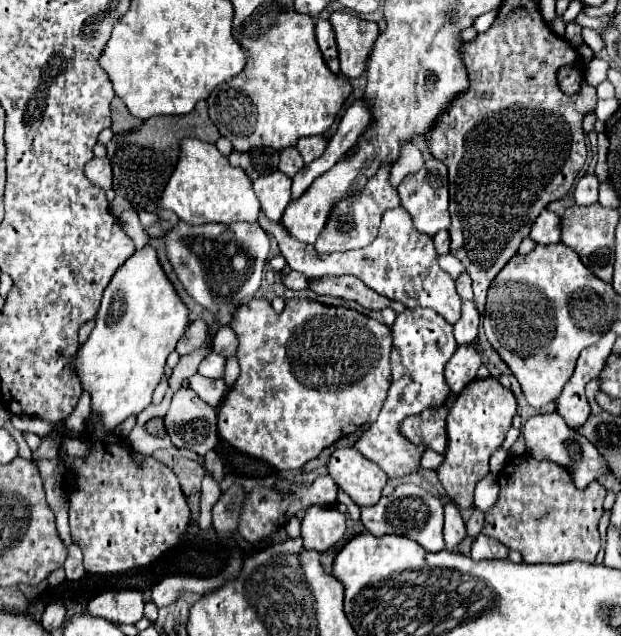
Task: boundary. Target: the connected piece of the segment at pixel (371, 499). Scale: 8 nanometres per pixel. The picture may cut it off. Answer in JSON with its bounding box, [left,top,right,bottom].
[328,447,388,505]

